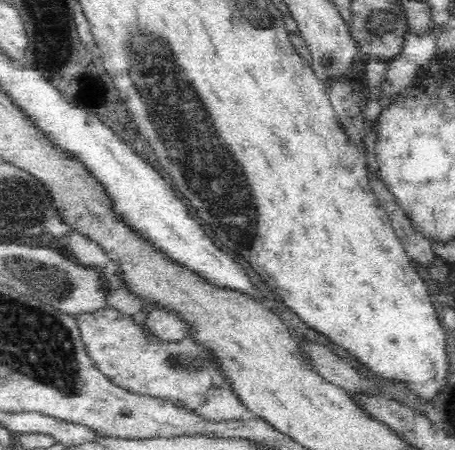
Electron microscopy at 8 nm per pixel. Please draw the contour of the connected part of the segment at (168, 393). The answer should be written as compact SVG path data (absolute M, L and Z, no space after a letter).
M110 305L94 312L74 316L81 339L95 367L114 384L140 396L169 400L178 408L195 411L206 402L208 390L214 386L232 391L230 381L222 373L218 358L190 335L168 343L154 339L143 324L136 324Z

